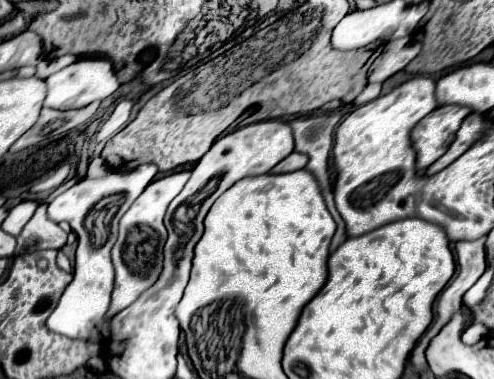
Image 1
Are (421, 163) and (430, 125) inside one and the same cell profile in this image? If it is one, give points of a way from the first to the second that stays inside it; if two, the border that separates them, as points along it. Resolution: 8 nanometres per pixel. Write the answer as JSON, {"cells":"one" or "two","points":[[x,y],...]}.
{"cells":"one","points":[[430,141]]}

